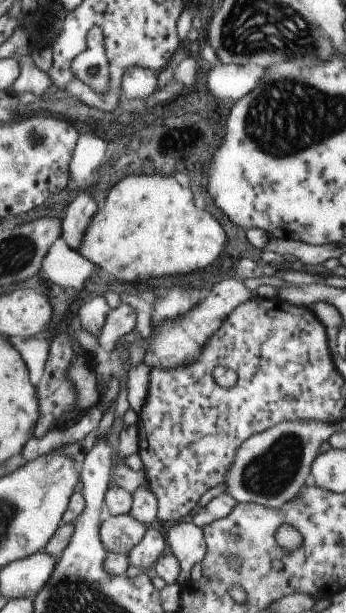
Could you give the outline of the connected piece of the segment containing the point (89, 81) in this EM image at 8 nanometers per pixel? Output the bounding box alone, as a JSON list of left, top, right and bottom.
[72,26,111,93]

